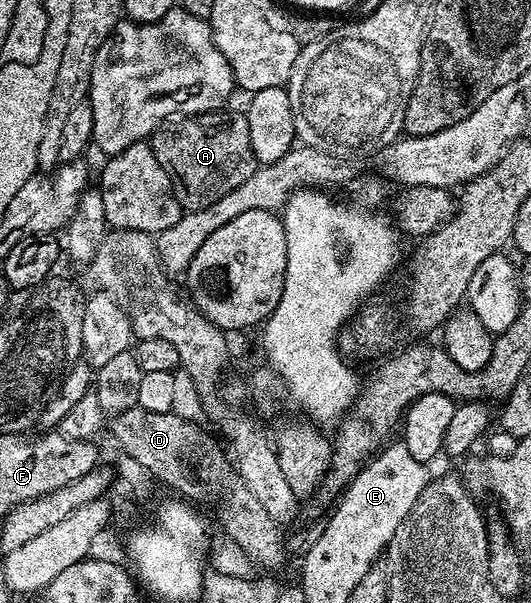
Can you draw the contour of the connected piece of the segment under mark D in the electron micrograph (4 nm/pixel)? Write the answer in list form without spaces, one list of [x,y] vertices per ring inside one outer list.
[[[139,407],[127,409],[111,418],[110,429],[112,425],[112,433],[116,436],[117,443],[121,445],[120,449],[123,454],[142,463],[143,467],[149,469],[157,482],[165,481],[166,484],[180,492],[177,494],[188,499],[197,497],[202,501],[206,497],[220,497],[220,505],[224,508],[220,513],[220,521],[224,524],[223,536],[232,540],[238,547],[242,547],[242,551],[250,558],[257,570],[274,571],[270,569],[282,568],[284,565],[285,530],[277,525],[274,519],[270,519],[270,515],[266,515],[266,507],[262,507],[262,503],[258,503],[258,498],[254,496],[252,488],[240,478],[225,446],[219,440],[216,442],[202,426],[195,425],[194,422],[187,421],[186,418],[179,417],[178,414],[179,412],[176,411],[170,413],[146,411]]]

